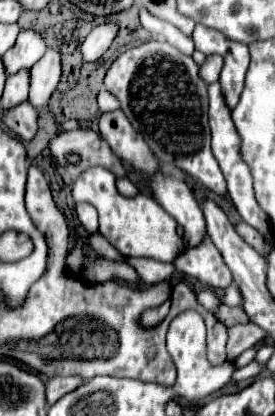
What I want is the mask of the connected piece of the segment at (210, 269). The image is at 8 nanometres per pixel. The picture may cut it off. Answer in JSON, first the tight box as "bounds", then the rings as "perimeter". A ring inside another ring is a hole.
{"bounds":[175,237,231,287],"perimeter":[[[207,237],[207,243],[203,247],[197,247],[193,251],[185,251],[175,259],[177,271],[205,283],[211,287],[229,287],[231,285],[231,273],[227,271],[227,265],[223,263],[223,257],[219,255],[217,247]]]}

